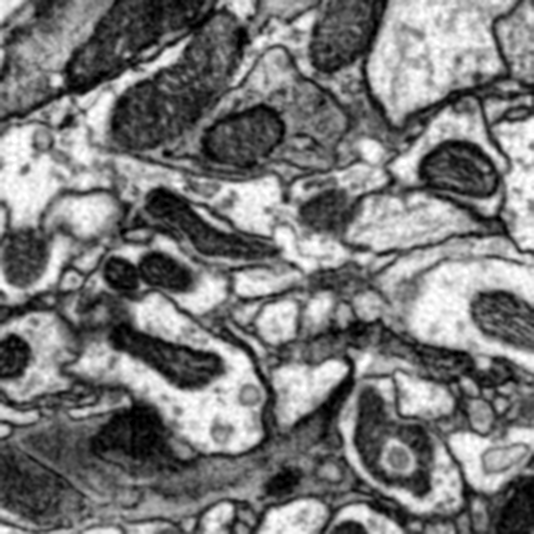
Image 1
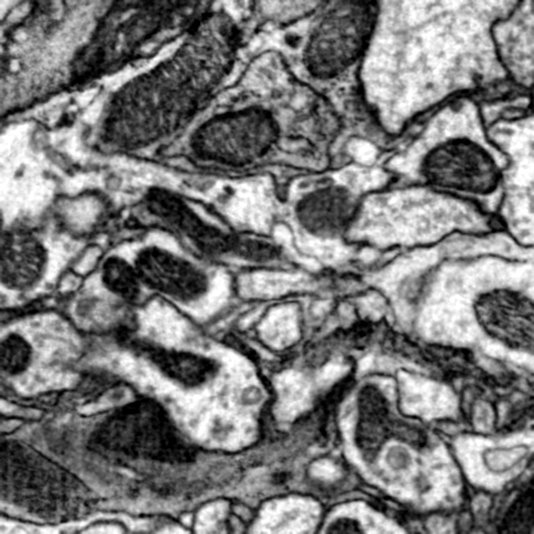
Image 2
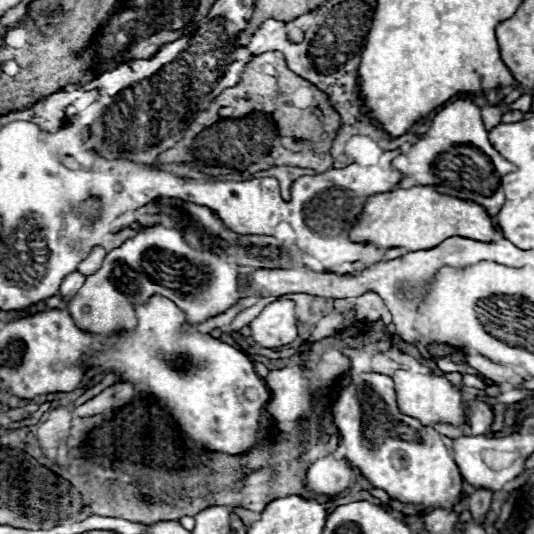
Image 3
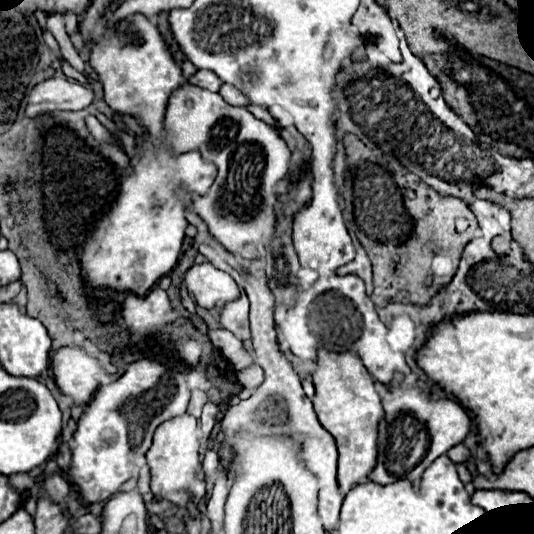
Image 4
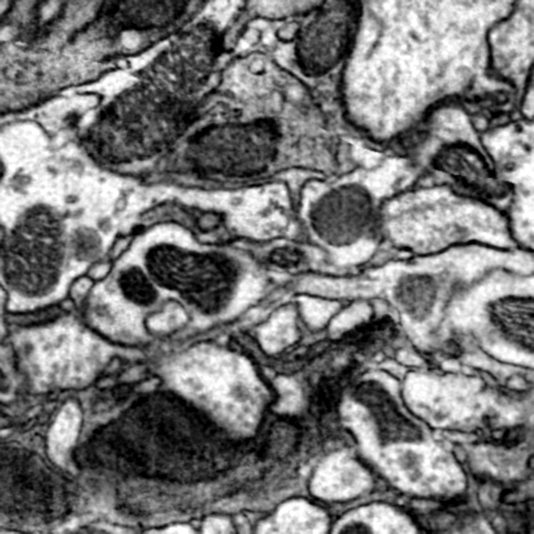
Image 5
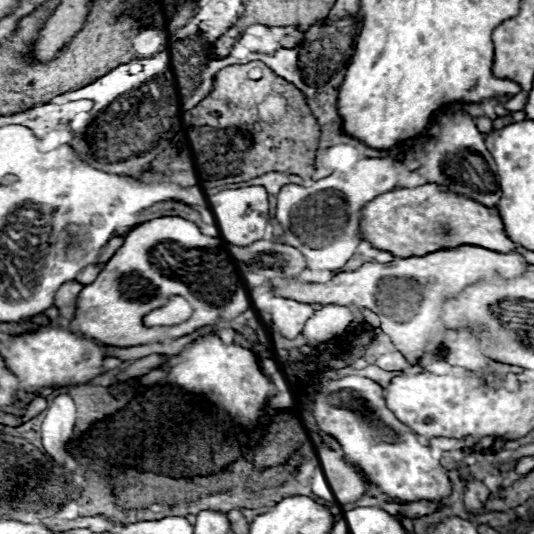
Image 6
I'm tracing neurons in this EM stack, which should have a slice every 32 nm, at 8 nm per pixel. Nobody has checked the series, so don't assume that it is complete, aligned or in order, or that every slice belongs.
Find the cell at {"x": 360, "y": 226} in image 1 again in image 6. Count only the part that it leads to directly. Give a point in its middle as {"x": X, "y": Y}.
{"x": 410, "y": 222}

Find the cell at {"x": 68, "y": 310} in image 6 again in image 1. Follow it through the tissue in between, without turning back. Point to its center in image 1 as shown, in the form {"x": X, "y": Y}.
{"x": 72, "y": 281}

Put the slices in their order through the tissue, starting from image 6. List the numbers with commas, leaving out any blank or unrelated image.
6, 5, 4, 3, 2, 1

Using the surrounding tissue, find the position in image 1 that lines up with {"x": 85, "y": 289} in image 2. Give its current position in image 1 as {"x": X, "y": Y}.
{"x": 87, "y": 288}

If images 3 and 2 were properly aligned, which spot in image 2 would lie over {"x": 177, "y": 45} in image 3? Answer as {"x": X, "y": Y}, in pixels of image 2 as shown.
{"x": 176, "y": 42}

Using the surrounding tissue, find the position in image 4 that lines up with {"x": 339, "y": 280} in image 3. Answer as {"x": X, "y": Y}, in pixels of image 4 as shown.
{"x": 270, "y": 340}

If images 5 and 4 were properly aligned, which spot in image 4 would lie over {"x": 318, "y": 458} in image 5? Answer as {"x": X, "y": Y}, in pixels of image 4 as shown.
{"x": 92, "y": 349}

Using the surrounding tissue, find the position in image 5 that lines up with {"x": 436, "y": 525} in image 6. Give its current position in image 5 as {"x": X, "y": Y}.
{"x": 450, "y": 518}

